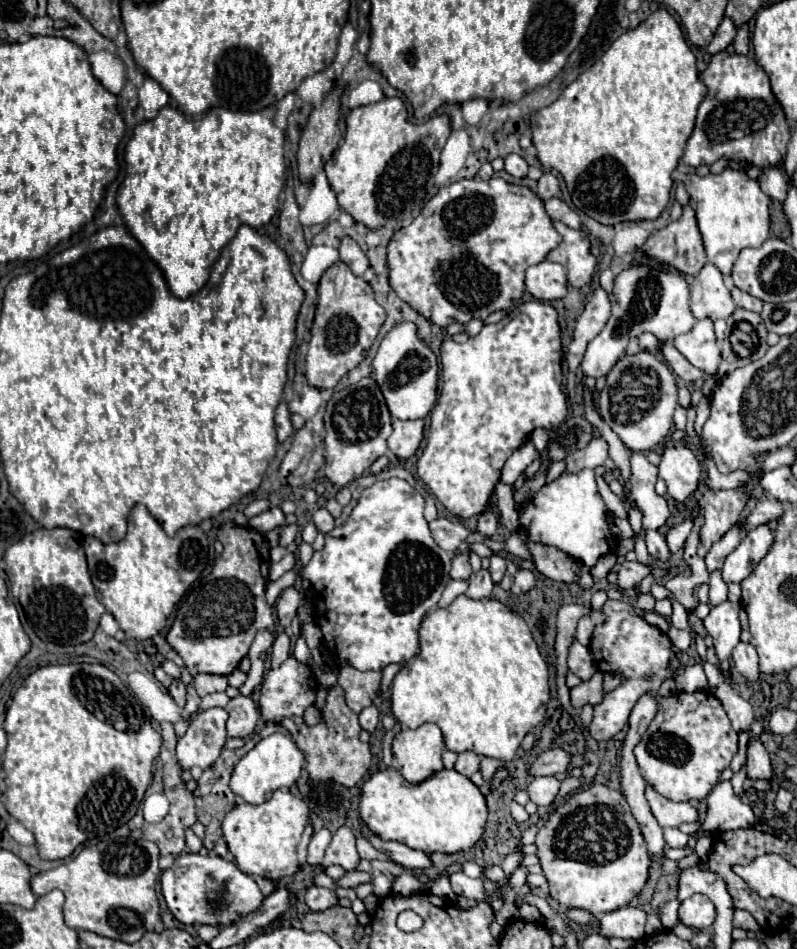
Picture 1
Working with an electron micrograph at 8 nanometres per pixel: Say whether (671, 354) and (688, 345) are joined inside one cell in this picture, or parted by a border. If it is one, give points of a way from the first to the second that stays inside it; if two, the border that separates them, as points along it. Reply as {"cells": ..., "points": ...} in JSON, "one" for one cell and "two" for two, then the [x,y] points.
{"cells":"two","points":[[673,341],[674,346],[688,359],[688,362],[690,362],[692,366],[699,368],[702,372],[705,372],[705,376]]}

